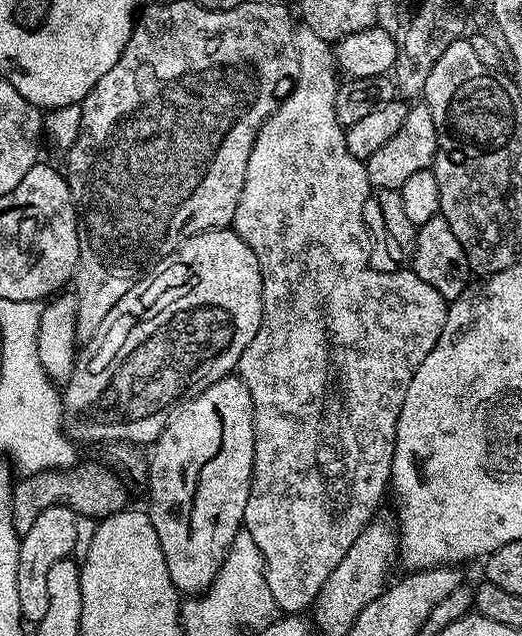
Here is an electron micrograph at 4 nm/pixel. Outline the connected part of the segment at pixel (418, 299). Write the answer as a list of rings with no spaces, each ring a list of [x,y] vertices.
[[[300,25],[296,29],[295,47],[297,48],[297,60],[299,61],[299,77],[295,79],[295,86],[291,89],[291,95],[280,101],[278,108],[263,121],[261,128],[257,132],[255,143],[253,144],[253,152],[249,152],[249,168],[245,172],[245,188],[241,188],[241,200],[237,200],[237,212],[235,213],[233,223],[235,233],[241,236],[241,240],[245,240],[245,244],[249,244],[249,248],[253,248],[253,256],[257,256],[257,264],[261,268],[261,276],[263,277],[263,319],[261,320],[261,328],[257,328],[257,336],[253,336],[253,340],[249,340],[249,348],[245,348],[245,352],[241,352],[241,360],[237,367],[238,377],[242,378],[243,383],[249,388],[249,396],[253,400],[253,416],[255,417],[253,476],[251,477],[251,487],[249,488],[249,500],[245,504],[242,529],[247,530],[253,536],[254,543],[261,550],[261,556],[264,557],[264,564],[266,566],[265,579],[268,581],[270,591],[273,592],[273,599],[276,600],[277,608],[287,616],[299,616],[314,607],[315,598],[321,592],[325,580],[329,580],[329,574],[333,572],[333,568],[337,568],[337,564],[341,564],[341,560],[349,552],[349,548],[353,548],[353,542],[357,540],[357,536],[361,536],[364,528],[380,513],[379,505],[383,502],[383,493],[385,495],[388,493],[391,484],[393,452],[395,451],[395,441],[397,440],[397,420],[401,416],[401,404],[405,404],[405,392],[409,392],[409,380],[413,380],[413,372],[417,372],[421,360],[425,360],[425,356],[429,356],[429,352],[433,352],[433,344],[437,344],[437,336],[441,336],[441,328],[445,328],[445,316],[447,315],[447,307],[449,305],[448,299],[443,298],[441,292],[437,292],[437,288],[425,284],[425,280],[421,280],[421,276],[417,276],[414,270],[410,268],[400,269],[403,270],[400,274],[390,274],[387,270],[374,270],[371,267],[371,234],[367,231],[367,218],[363,213],[367,210],[367,202],[369,206],[373,187],[367,175],[364,159],[353,156],[349,152],[349,147],[345,144],[346,129],[337,120],[335,101],[337,100],[340,79],[338,77],[335,78],[335,74],[337,75],[335,51],[332,43],[321,40],[321,36],[317,36],[317,32],[313,32],[305,25]]]

